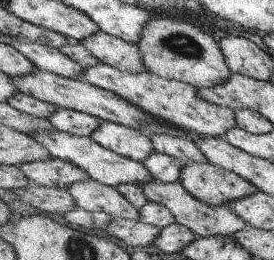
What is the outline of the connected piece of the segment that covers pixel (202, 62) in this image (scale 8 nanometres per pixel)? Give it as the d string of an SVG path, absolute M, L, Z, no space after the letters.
M180 17L154 18L147 23L142 38L136 43L143 52L143 63L148 72L190 83L200 89L210 89L229 80L232 74L220 43L202 28Z

